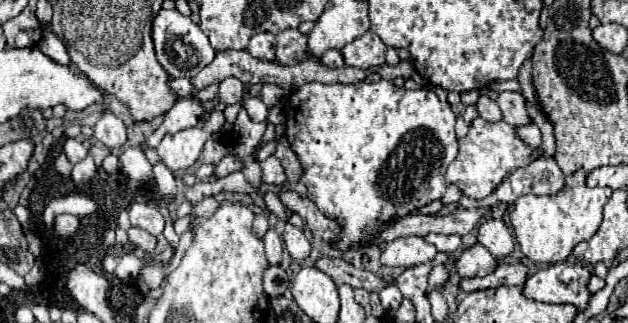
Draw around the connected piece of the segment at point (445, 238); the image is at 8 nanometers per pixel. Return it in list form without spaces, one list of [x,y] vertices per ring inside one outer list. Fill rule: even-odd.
[[[428,233],[426,235],[426,241],[436,245],[438,251],[444,251],[444,253],[450,253],[450,251],[456,251],[460,247],[460,235],[436,235],[436,233]]]

